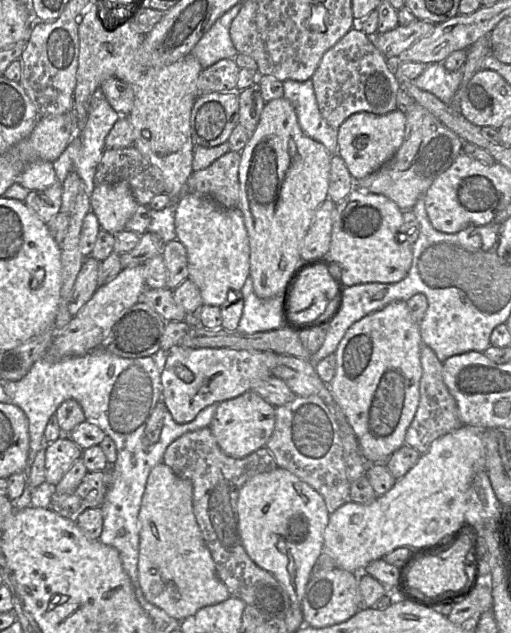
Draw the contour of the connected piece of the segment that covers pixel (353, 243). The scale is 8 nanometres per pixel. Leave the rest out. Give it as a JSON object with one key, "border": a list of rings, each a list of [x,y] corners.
{"border":[[[354,189],[344,201],[336,205],[327,256],[340,264],[341,278],[346,287],[373,282],[391,284],[405,278],[412,265],[413,252],[408,241],[399,244],[396,240],[403,222],[403,211],[396,203],[383,195],[369,194]]]}

